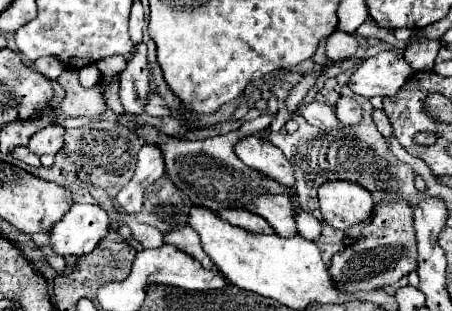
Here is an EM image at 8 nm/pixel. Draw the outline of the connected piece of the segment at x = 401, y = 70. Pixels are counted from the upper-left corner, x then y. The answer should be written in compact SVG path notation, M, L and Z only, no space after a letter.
M379 52L361 62L351 74L349 88L365 98L393 96L411 78L413 70L395 52Z

